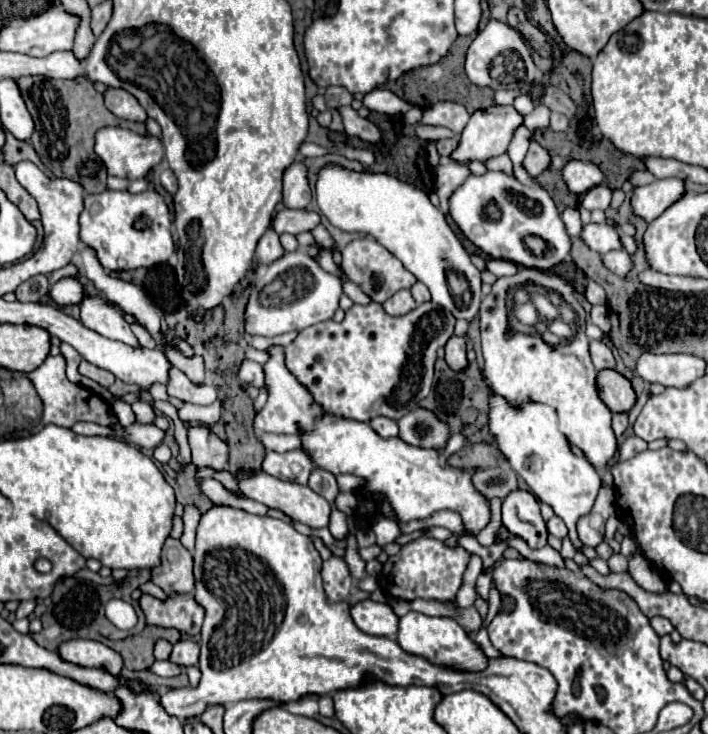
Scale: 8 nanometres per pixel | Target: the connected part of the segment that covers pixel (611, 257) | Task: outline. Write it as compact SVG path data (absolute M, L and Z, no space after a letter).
M624 249L604 253L604 255L602 255L602 263L604 263L606 269L610 269L612 273L616 273L616 275L620 275L620 277L624 277L624 275L630 271L630 267L632 267L630 255L628 255Z

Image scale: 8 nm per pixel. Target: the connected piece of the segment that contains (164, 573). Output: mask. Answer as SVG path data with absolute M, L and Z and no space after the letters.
M168 537L162 551L162 565L152 569L152 579L158 587L170 593L192 593L192 555L178 541Z

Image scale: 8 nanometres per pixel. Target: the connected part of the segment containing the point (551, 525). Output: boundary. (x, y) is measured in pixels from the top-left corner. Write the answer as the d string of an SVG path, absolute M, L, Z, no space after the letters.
M550 517L548 521L546 521L546 525L548 525L548 531L552 533L552 535L556 535L556 537L566 537L568 535L568 529L566 529L566 525L564 525L564 521L560 521L560 517Z

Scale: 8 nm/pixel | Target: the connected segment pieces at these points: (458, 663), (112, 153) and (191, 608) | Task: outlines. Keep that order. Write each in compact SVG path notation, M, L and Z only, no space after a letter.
M408 611L400 619L400 631L398 631L398 645L410 653L424 657L432 665L446 667L452 671L464 671L464 673L480 673L488 667L488 657L478 647L478 643L468 637L468 633L450 617L428 617L416 611Z
M122 127L98 129L94 151L104 161L108 175L124 177L124 179L130 179L130 181L146 177L148 171L154 169L164 159L164 147L162 147L162 141L158 137L148 135L148 133L140 135L140 133L134 133L130 129L122 129Z
M142 595L140 607L146 615L148 625L174 627L188 635L198 635L200 625L204 621L204 609L196 605L196 601L188 595L168 597L166 601L158 601L150 595Z

